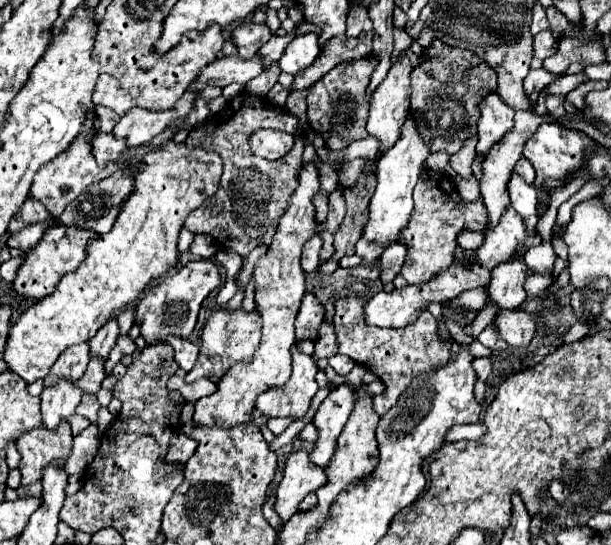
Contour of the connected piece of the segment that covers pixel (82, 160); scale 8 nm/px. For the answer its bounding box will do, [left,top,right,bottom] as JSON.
[30,112,116,218]

